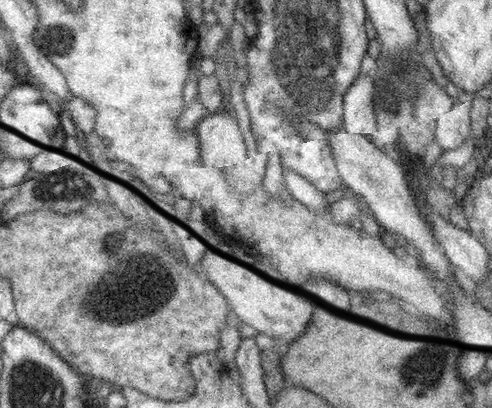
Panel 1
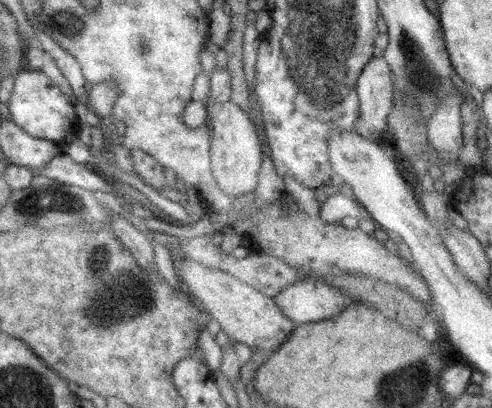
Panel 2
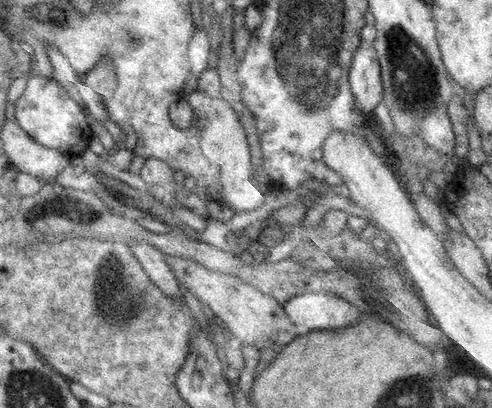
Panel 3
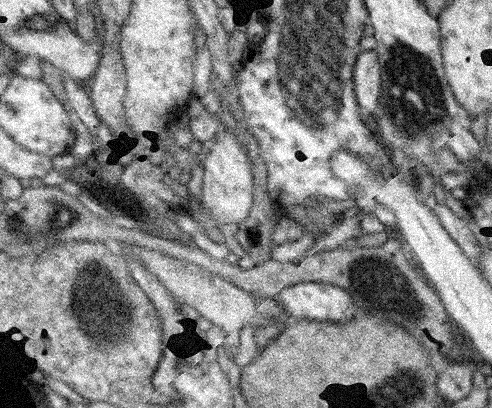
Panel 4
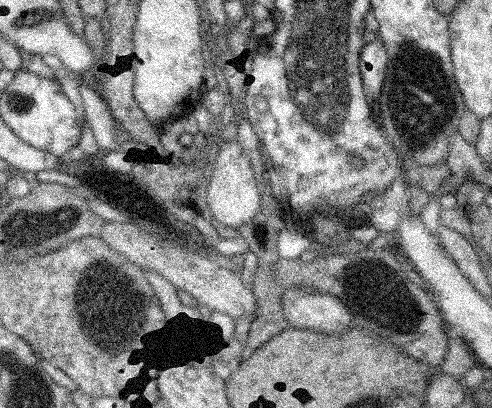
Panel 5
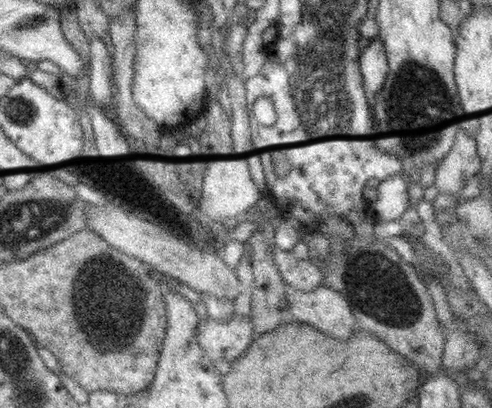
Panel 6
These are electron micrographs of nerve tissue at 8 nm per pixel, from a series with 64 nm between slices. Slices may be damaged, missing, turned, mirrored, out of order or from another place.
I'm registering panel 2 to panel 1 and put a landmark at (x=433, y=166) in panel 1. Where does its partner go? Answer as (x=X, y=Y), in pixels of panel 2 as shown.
(x=426, y=162)

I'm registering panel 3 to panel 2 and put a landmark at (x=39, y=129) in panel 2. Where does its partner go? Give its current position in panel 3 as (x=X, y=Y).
(x=49, y=135)

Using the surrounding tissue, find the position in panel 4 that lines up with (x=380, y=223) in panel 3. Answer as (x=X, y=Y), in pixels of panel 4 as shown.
(x=397, y=223)

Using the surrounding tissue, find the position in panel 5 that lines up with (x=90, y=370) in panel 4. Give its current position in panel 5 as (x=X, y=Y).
(x=97, y=364)

